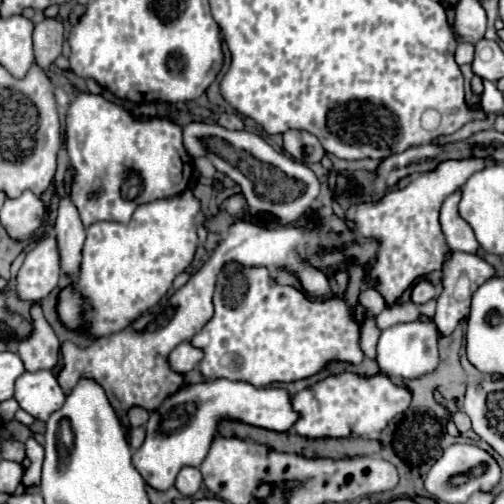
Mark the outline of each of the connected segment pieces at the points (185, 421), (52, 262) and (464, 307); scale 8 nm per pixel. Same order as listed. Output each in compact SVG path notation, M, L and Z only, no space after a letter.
M230 379L188 385L186 389L170 395L156 411L150 413L146 423L146 441L132 459L134 467L150 487L166 491L174 485L174 479L182 467L198 467L202 463L220 419L238 419L270 431L290 431L300 419L300 413L292 407L292 395L286 389L258 389L246 381Z
M46 237L26 253L14 281L14 295L20 301L42 301L58 285L60 257L54 237Z
M454 251L450 253L450 259L444 261L442 265L442 291L440 295L436 297L436 313L434 313L434 323L436 327L444 333L444 335L450 335L454 331L454 327L458 325L460 319L466 319L468 313L470 313L470 299L474 295L474 291L486 283L488 279L494 277L494 269L484 261L480 259L478 255L468 255L468 253L460 253L460 251Z

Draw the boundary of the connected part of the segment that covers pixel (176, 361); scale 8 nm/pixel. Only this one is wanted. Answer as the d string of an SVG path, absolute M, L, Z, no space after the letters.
M184 341L168 355L168 365L172 371L184 375L192 371L200 359L202 359L202 353L198 353L198 349L194 349L188 341Z

